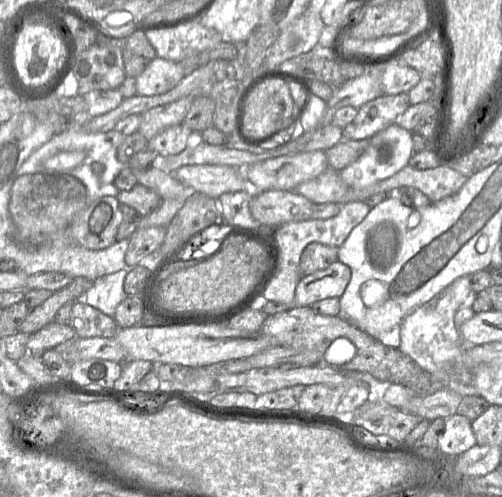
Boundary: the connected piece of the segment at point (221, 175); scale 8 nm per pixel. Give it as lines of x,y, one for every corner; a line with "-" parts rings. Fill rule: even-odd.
199,164
178,168
173,176
186,187
218,199
222,194
248,187
239,170
229,165

